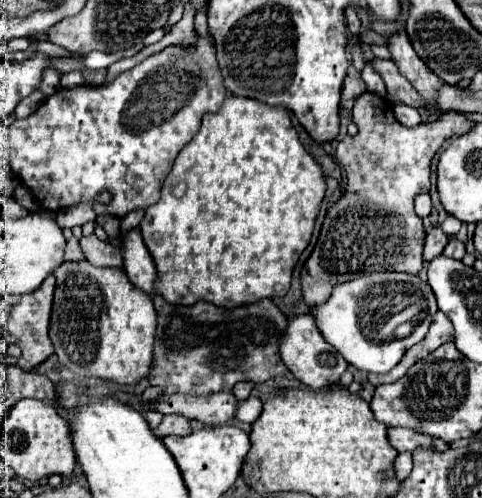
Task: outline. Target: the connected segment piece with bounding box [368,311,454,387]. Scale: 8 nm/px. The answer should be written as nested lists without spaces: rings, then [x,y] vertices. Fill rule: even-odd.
[[[438,311],[434,317],[432,317],[432,325],[430,325],[430,331],[428,335],[412,349],[408,349],[404,353],[404,359],[390,371],[390,373],[384,373],[384,375],[376,375],[376,373],[368,373],[368,381],[378,387],[378,385],[384,385],[384,383],[394,383],[398,381],[410,367],[412,363],[424,359],[426,355],[430,355],[432,351],[436,351],[442,343],[446,341],[452,341],[454,339],[454,331],[452,331],[452,321],[442,313]]]

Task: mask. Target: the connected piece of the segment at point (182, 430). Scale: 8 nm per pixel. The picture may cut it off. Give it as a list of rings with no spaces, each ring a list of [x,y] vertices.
[[[164,415],[162,423],[154,429],[156,437],[166,437],[166,435],[178,435],[184,437],[190,433],[190,421],[184,419],[182,415]]]

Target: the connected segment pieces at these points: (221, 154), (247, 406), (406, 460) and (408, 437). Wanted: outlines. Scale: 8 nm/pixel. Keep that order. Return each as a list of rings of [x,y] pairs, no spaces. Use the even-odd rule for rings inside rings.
[[[228,95],[222,109],[218,113],[206,113],[202,119],[200,131],[194,135],[194,139],[180,151],[174,169],[164,181],[161,189],[161,197],[158,203],[146,209],[146,215],[140,223],[140,231],[144,237],[144,243],[156,263],[156,293],[164,297],[166,303],[172,305],[194,305],[196,301],[208,301],[218,307],[242,307],[260,299],[274,299],[274,297],[284,297],[290,289],[292,281],[292,271],[302,255],[302,251],[308,247],[314,223],[320,211],[320,203],[324,199],[326,191],[326,181],[324,173],[318,167],[318,163],[304,151],[302,143],[298,141],[298,133],[294,131],[288,111],[284,107],[266,107],[260,101],[244,99],[244,97],[232,97]]]
[[[248,397],[240,401],[240,407],[236,407],[236,419],[242,423],[254,423],[260,413],[262,413],[262,401],[258,397]]]
[[[398,453],[396,463],[394,463],[394,471],[398,479],[404,479],[413,468],[412,453]]]
[[[388,427],[388,439],[396,451],[414,451],[416,447],[432,447],[432,439],[428,435],[404,427],[398,429]]]

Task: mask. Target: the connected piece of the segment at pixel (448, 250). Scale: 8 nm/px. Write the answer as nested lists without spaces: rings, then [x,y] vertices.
[[[452,237],[450,241],[448,241],[448,245],[444,247],[444,251],[442,251],[446,257],[452,257],[452,259],[462,259],[464,255],[466,255],[466,249],[464,249],[464,243],[462,241],[458,241],[456,237]]]

